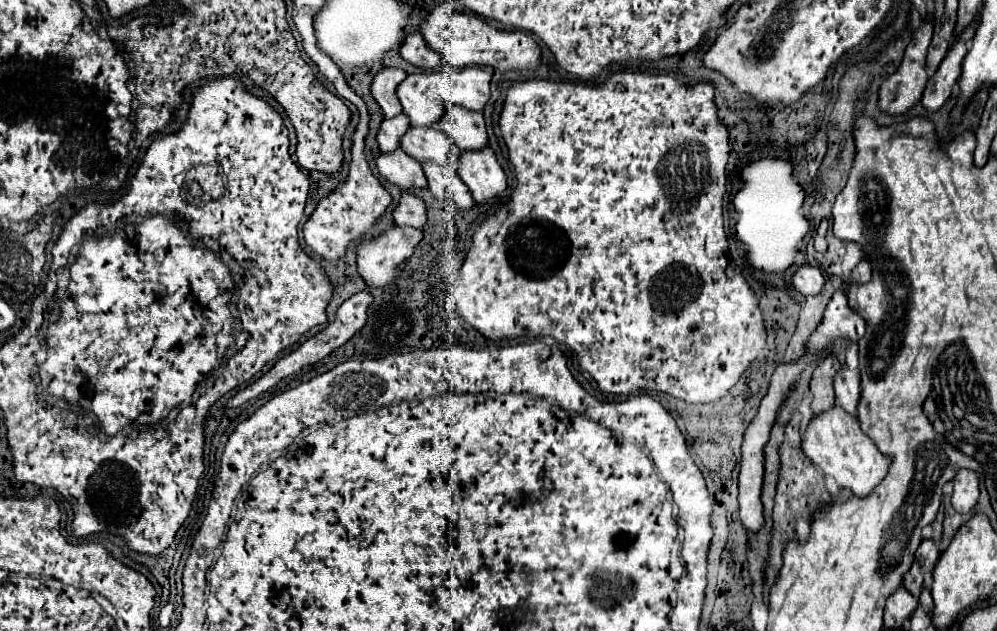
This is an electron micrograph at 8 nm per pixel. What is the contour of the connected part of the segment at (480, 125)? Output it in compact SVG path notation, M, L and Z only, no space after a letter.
M446 103L446 111L438 125L464 151L482 149L488 143L484 117L480 111L466 111L456 103Z

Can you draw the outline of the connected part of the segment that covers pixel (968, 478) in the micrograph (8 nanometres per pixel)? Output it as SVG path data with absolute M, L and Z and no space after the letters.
M960 469L956 473L956 477L952 479L954 483L954 493L952 493L952 507L962 513L968 515L972 513L976 501L978 501L978 477L974 471L970 469Z

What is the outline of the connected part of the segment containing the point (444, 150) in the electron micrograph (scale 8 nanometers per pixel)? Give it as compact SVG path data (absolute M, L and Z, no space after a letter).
M410 125L400 139L400 147L418 161L430 159L436 163L448 163L456 167L458 149L454 149L450 139L446 139L446 133L438 131L436 127Z

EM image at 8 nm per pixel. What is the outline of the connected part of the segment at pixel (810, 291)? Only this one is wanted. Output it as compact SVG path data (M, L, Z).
M802 265L792 273L792 285L804 295L816 295L824 287L824 275L818 267Z

